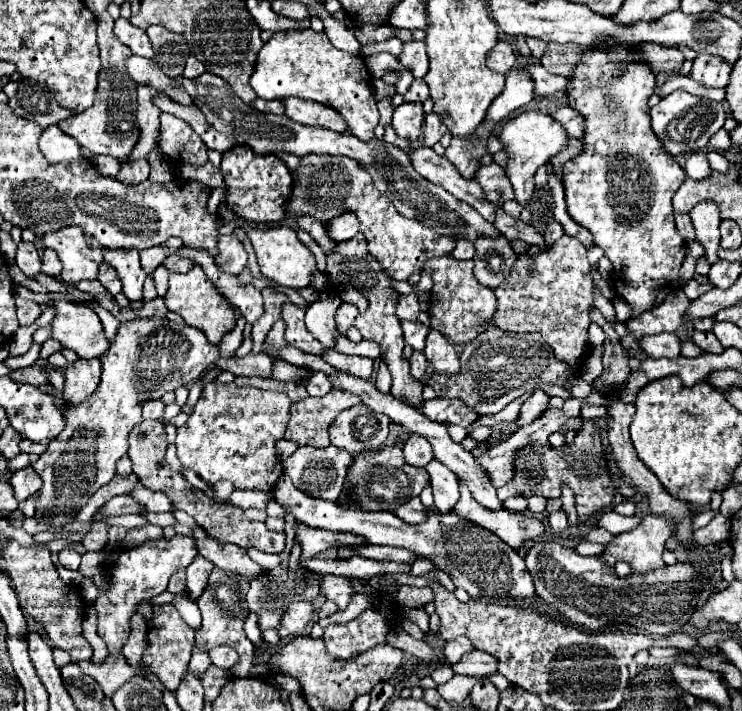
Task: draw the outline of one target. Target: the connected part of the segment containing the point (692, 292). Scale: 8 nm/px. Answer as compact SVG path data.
M690 279L688 283L686 283L686 287L684 287L684 293L690 297L690 301L694 301L698 295L702 295L702 293L706 293L708 289L712 287L712 283L708 281L706 285L700 285L698 281L694 281L694 279Z

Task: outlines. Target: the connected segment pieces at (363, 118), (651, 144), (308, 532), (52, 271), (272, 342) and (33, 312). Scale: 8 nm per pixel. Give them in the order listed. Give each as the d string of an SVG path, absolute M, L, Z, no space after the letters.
M312 29L274 33L258 53L250 85L262 99L302 97L318 101L322 105L330 105L344 117L348 133L352 133L360 141L370 141L374 137L374 127L378 125L380 113L370 91L366 63L360 55L336 49L328 41L326 33L316 33Z
M600 41L600 45L590 47L580 61L576 63L572 75L568 77L568 107L578 111L584 117L584 135L582 151L568 165L562 167L562 183L566 189L566 205L570 217L586 227L594 235L594 245L606 251L606 257L612 261L614 271L610 281L618 297L624 297L632 305L632 317L660 305L668 293L674 293L680 287L678 271L686 257L684 239L680 237L674 215L672 215L672 197L676 189L686 179L684 169L674 161L668 151L660 145L658 137L652 133L650 125L650 107L648 99L656 89L656 75L644 59L630 57L622 65L608 59L608 51L614 47L638 47L638 43L622 41Z
M296 525L296 537L302 543L302 557L314 557L330 547L342 547L342 545L352 545L358 547L366 543L364 537L354 535L354 533L334 533L326 529L312 529L308 525Z
M44 249L42 251L42 273L48 277L58 277L60 275L60 259L56 257L56 253L52 249Z
M278 319L278 321L274 323L274 327L268 331L264 343L266 343L268 347L272 347L272 349L280 349L280 347L286 347L286 345L288 345L288 343L284 341L284 321L282 321L282 319Z
M16 301L16 309L20 325L32 325L42 313L42 309L34 301Z

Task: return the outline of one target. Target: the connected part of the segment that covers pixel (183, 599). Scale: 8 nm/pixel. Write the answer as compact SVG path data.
M176 595L173 605L180 613L184 621L193 629L197 629L202 622L202 616L196 603L191 601L186 595Z

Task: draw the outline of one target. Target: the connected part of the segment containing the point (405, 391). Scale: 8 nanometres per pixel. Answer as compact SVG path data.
M358 233L354 239L344 241L344 243L336 243L336 253L328 255L328 279L334 287L340 287L342 281L350 281L366 299L368 299L368 309L364 313L360 313L354 321L354 327L362 333L364 339L374 341L380 345L382 351L382 359L388 365L388 371L392 375L392 395L400 397L400 401L410 403L412 407L420 409L420 403L424 403L422 399L422 389L424 385L416 379L412 379L410 375L410 365L408 361L402 357L402 349L404 349L404 337L402 337L402 327L400 327L400 319L396 317L396 301L398 301L398 293L392 289L392 279L388 279L388 275L380 269L380 263L374 261L372 255L368 255L366 251L366 241L362 237L362 233Z

